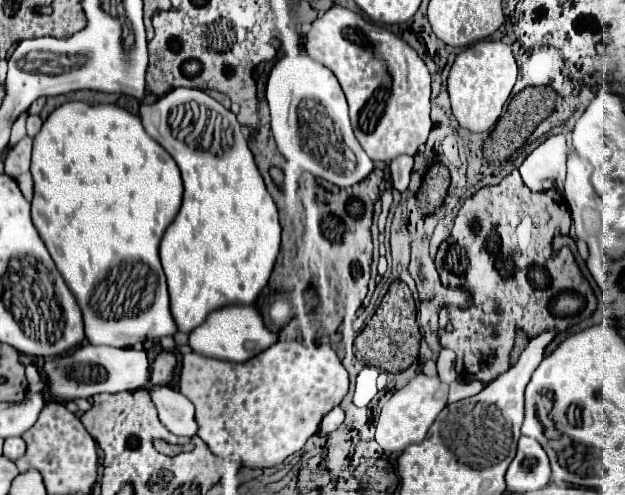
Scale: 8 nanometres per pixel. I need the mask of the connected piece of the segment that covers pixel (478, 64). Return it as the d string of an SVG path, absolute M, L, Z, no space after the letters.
M482 40L462 50L456 56L450 76L448 76L448 94L452 102L452 114L456 116L458 124L462 128L468 128L470 132L492 130L504 110L506 100L512 94L516 74L518 74L516 60L508 44Z

